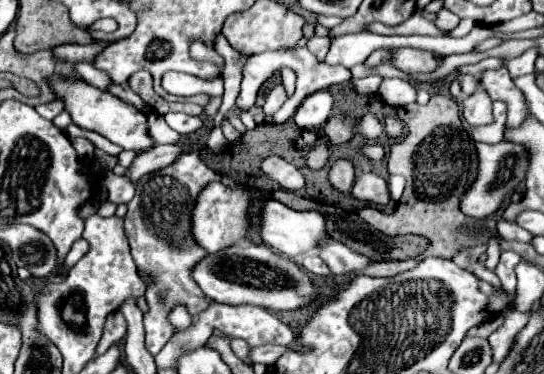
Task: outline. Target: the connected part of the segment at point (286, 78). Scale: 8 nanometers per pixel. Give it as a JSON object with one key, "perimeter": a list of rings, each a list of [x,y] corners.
{"perimeter":[[[283,68],[283,70],[279,72],[279,76],[281,76],[281,84],[285,86],[285,92],[291,96],[291,94],[295,92],[297,78],[297,76],[295,76],[295,72],[293,72],[293,70],[289,70],[289,68]]]}

